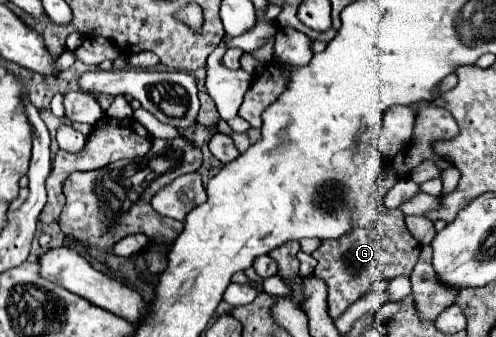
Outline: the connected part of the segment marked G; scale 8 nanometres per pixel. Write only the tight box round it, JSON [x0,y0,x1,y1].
[311,210,419,320]

